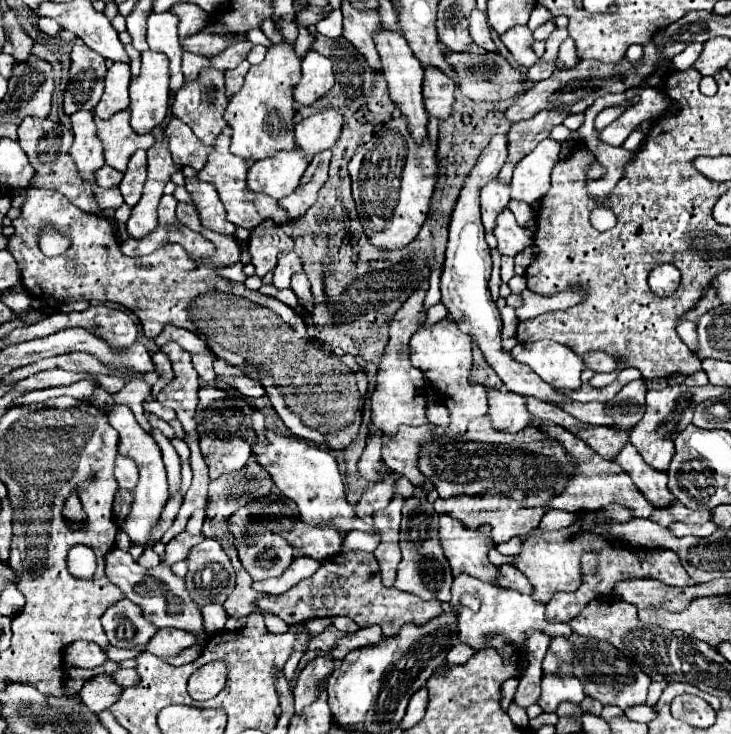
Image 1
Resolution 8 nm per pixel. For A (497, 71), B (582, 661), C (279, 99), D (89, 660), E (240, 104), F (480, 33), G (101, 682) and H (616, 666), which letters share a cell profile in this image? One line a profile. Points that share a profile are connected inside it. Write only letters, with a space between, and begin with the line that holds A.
A
B H
C E
D
F
G

